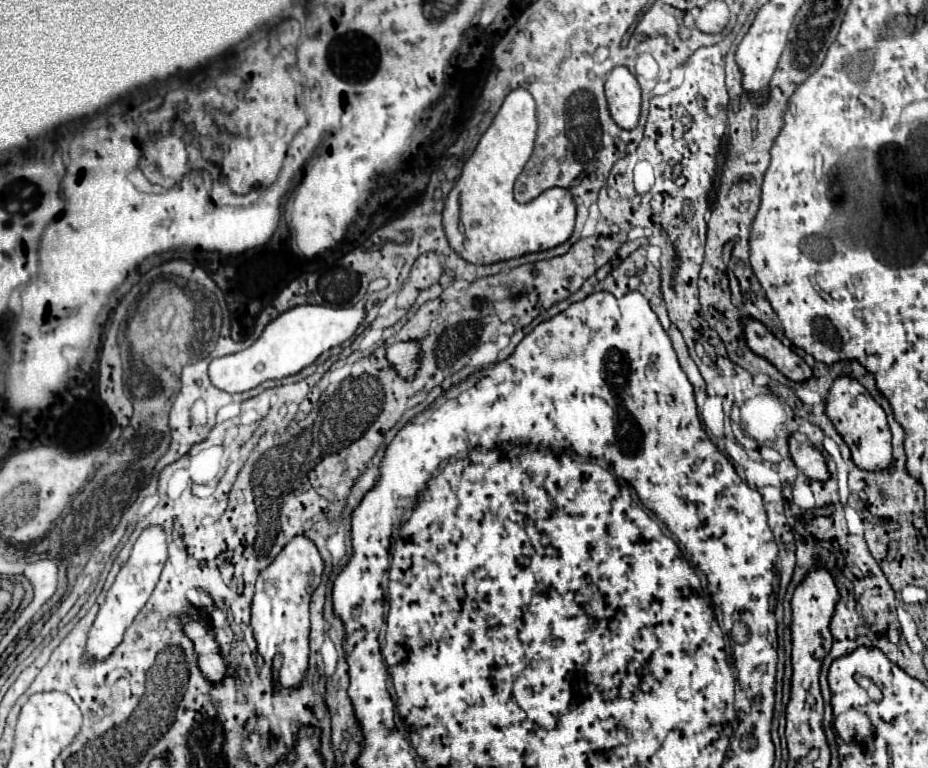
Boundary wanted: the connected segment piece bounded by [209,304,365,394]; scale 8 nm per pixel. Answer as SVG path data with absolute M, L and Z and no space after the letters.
M295 306L273 322L269 322L255 344L249 348L229 354L223 358L215 358L209 364L211 382L223 392L245 392L259 386L265 380L277 380L299 370L311 366L325 350L343 344L347 338L355 334L359 324L365 320L363 306L349 308L327 308L327 306Z

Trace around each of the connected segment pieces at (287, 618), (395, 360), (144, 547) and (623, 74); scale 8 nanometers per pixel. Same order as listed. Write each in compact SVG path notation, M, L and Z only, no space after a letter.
M295 536L279 556L267 566L257 580L253 596L253 614L251 626L259 644L259 654L265 662L271 662L267 656L281 654L279 682L283 688L301 686L309 660L309 598L313 590L321 584L323 576L323 558L307 536Z
M397 342L387 348L387 360L395 366L395 370L411 380L415 376L415 370L419 368L419 344L417 342Z
M163 526L145 528L141 532L141 536L137 538L129 560L125 562L125 566L117 574L113 586L109 588L105 604L101 606L101 610L95 618L95 624L89 632L89 642L87 642L87 656L89 658L93 658L93 660L107 658L115 650L115 646L123 640L123 632L127 630L127 626L133 622L137 612L149 600L149 596L161 576L165 560L167 560L167 532L163 530Z
M625 66L613 68L605 82L605 96L615 124L625 130L635 128L641 110L641 88L635 74L631 74Z

